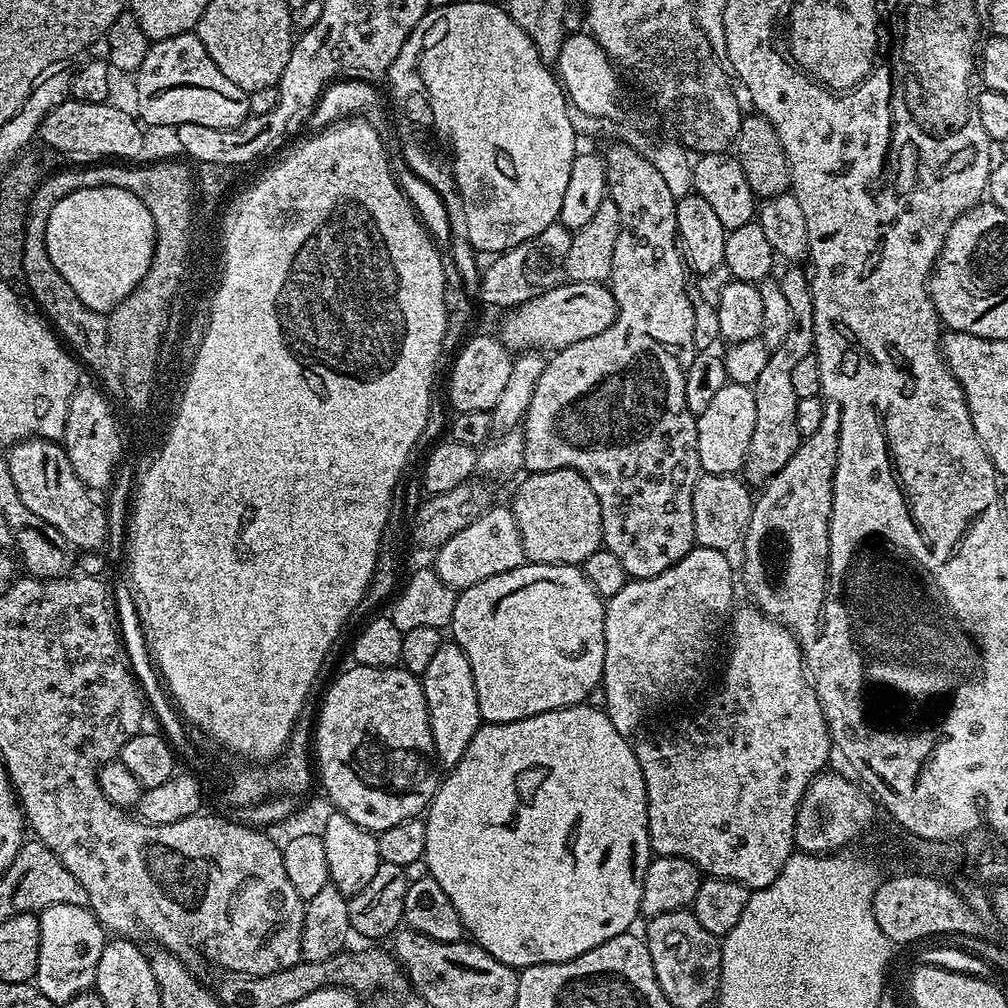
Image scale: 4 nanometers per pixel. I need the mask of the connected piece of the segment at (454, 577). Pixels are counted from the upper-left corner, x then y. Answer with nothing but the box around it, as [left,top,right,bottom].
[434,507,525,590]

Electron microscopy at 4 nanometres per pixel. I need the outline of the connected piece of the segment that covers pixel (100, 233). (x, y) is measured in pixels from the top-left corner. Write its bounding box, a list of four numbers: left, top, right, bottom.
[46,186,156,308]

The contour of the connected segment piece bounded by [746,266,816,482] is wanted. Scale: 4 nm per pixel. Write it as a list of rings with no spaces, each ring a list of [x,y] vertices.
[[[788,266],[781,276],[778,276],[778,283],[782,294],[786,297],[787,304],[790,305],[790,330],[786,330],[786,338],[782,342],[782,346],[771,349],[772,356],[765,359],[762,363],[762,374],[758,374],[754,391],[756,394],[756,417],[754,418],[754,438],[750,438],[750,450],[748,451],[748,459],[746,461],[747,479],[760,480],[766,482],[774,474],[778,474],[778,470],[782,470],[782,466],[792,464],[796,459],[796,451],[801,442],[801,434],[798,430],[798,418],[796,417],[797,398],[794,394],[794,382],[790,378],[790,373],[794,371],[794,366],[802,358],[813,355],[814,345],[816,343],[816,335],[814,334],[814,298],[812,297],[812,282],[807,271],[803,272],[800,266]]]

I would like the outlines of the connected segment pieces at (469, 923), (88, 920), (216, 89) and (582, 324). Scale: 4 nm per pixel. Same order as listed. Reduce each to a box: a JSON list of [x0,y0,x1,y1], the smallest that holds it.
[[422,702,654,970],[34,904,106,1006],[136,32,250,129],[498,282,616,354]]

